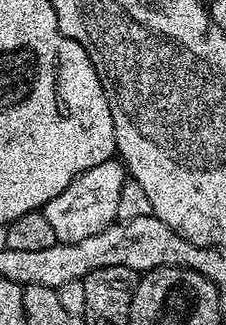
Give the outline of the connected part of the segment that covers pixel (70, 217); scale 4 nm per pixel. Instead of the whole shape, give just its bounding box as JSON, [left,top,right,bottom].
[41,159,129,244]

